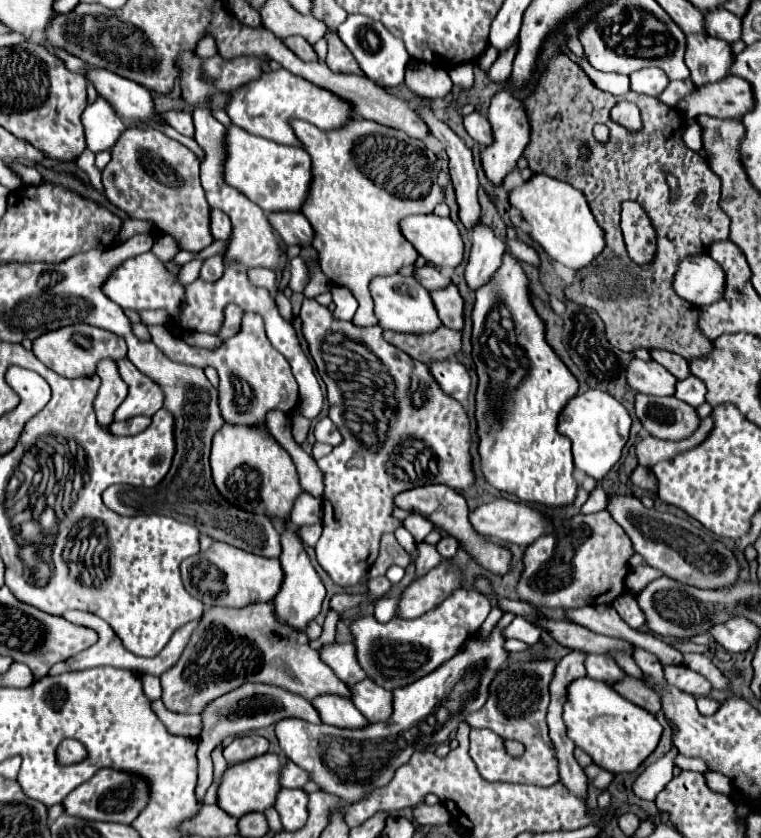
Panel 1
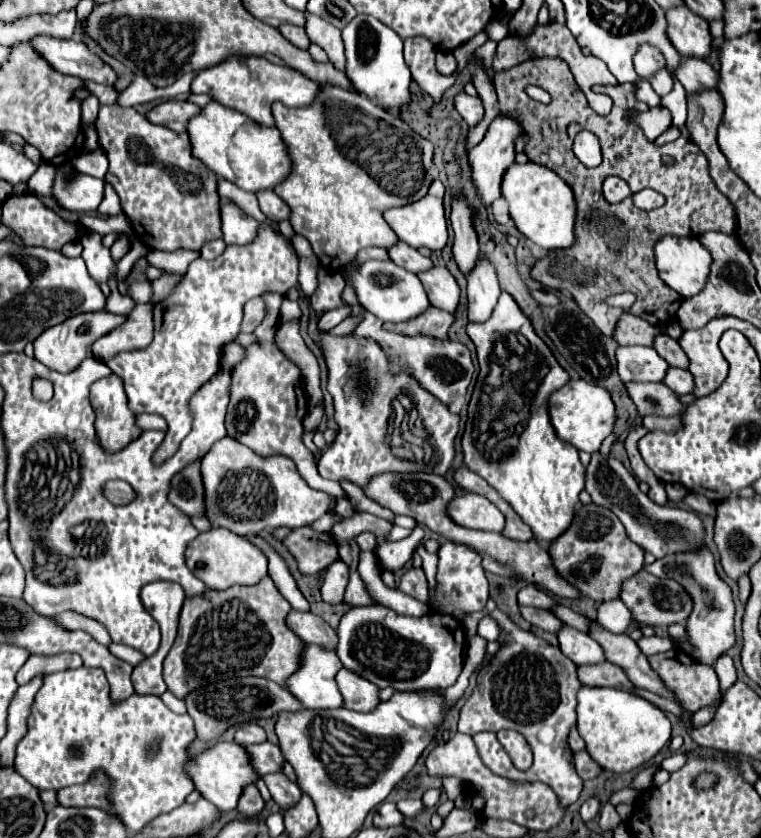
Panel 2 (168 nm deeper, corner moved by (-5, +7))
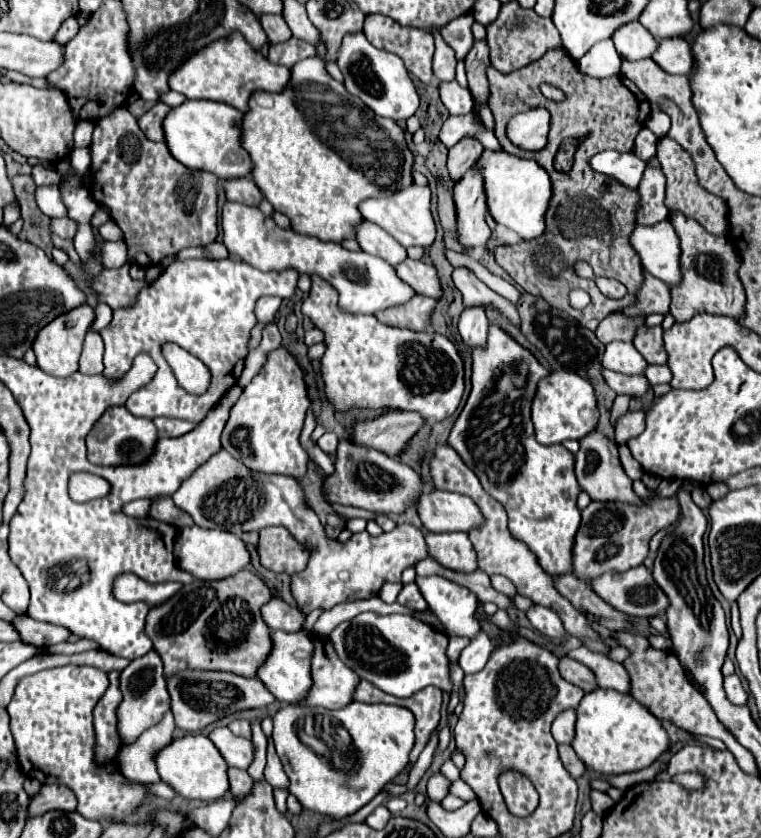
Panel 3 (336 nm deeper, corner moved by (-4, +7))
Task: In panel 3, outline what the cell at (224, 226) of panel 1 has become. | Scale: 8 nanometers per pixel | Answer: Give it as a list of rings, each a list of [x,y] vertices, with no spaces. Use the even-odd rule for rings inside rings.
[[[227,201],[221,213],[221,227],[223,243],[229,249],[229,255],[251,263],[261,271],[283,271],[293,267],[299,273],[317,273],[339,291],[339,307],[343,307],[345,311],[375,315],[389,307],[409,303],[417,295],[413,287],[409,287],[403,279],[397,277],[395,267],[387,261],[375,255],[367,255],[363,251],[347,251],[337,243],[325,243],[315,237],[299,235],[293,229],[277,229],[273,219],[265,217],[257,207]]]

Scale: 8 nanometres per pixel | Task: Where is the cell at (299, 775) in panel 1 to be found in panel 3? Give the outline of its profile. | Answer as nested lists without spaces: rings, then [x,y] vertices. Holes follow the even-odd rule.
[[[219,727],[215,729],[209,739],[215,743],[215,747],[221,751],[223,759],[227,761],[229,767],[237,767],[237,769],[247,769],[253,763],[255,757],[255,747],[251,743],[251,739],[243,739],[233,735],[227,727]]]

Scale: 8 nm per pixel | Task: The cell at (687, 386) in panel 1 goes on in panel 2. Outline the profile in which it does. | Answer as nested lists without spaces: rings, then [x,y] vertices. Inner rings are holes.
[[[676,367],[668,369],[668,375],[664,375],[662,383],[666,383],[666,387],[670,387],[678,395],[692,393],[692,389],[694,389],[692,375],[686,369],[676,369]]]

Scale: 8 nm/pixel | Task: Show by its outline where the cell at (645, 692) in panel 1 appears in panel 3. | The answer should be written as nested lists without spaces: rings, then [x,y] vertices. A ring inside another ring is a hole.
[[[561,657],[559,671],[561,671],[561,675],[563,675],[567,681],[575,683],[575,685],[581,687],[585,693],[597,689],[597,677],[595,677],[595,673],[593,673],[587,665],[579,663],[577,659]]]

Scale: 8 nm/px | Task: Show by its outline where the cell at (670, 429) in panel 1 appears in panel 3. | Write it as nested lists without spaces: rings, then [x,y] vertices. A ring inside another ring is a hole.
[[[603,369],[603,377],[607,381],[607,385],[617,393],[617,395],[629,395],[629,397],[643,397],[651,385],[649,381],[641,375],[641,377],[629,377],[629,375],[619,375],[615,371]]]

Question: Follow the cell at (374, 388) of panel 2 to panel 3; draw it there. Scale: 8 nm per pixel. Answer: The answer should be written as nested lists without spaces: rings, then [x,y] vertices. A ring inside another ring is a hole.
[[[387,409],[377,417],[365,417],[353,423],[351,441],[377,449],[389,457],[399,457],[423,425],[425,419],[417,411]]]

